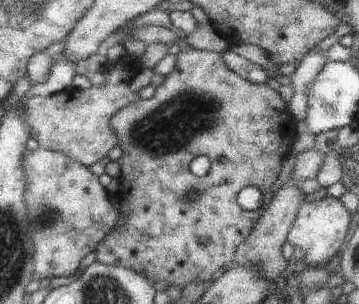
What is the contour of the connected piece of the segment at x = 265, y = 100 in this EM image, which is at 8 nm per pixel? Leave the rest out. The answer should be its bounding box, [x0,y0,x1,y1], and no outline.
[95,48,295,286]

